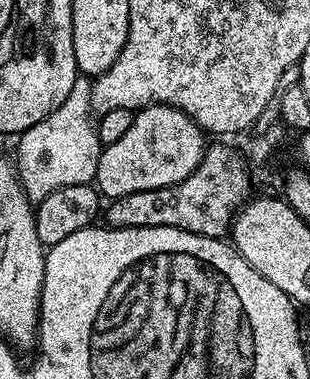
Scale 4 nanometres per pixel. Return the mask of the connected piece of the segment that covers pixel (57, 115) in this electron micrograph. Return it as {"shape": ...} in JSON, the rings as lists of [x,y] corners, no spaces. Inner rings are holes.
{"shape":[[[78,74],[75,85],[71,85],[71,93],[67,93],[67,98],[63,100],[63,105],[43,117],[39,125],[31,125],[31,129],[21,132],[16,140],[17,178],[21,180],[30,203],[41,203],[43,197],[55,193],[55,189],[93,183],[96,180],[97,158],[101,156],[103,144],[97,136],[95,112],[91,105],[92,88],[93,79]]]}

